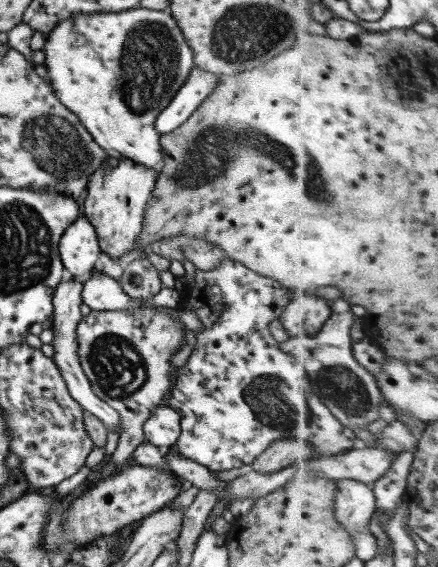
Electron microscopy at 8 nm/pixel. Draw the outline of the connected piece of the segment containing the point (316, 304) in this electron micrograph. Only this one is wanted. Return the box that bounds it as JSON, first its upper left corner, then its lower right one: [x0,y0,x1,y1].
[277,294,332,338]

